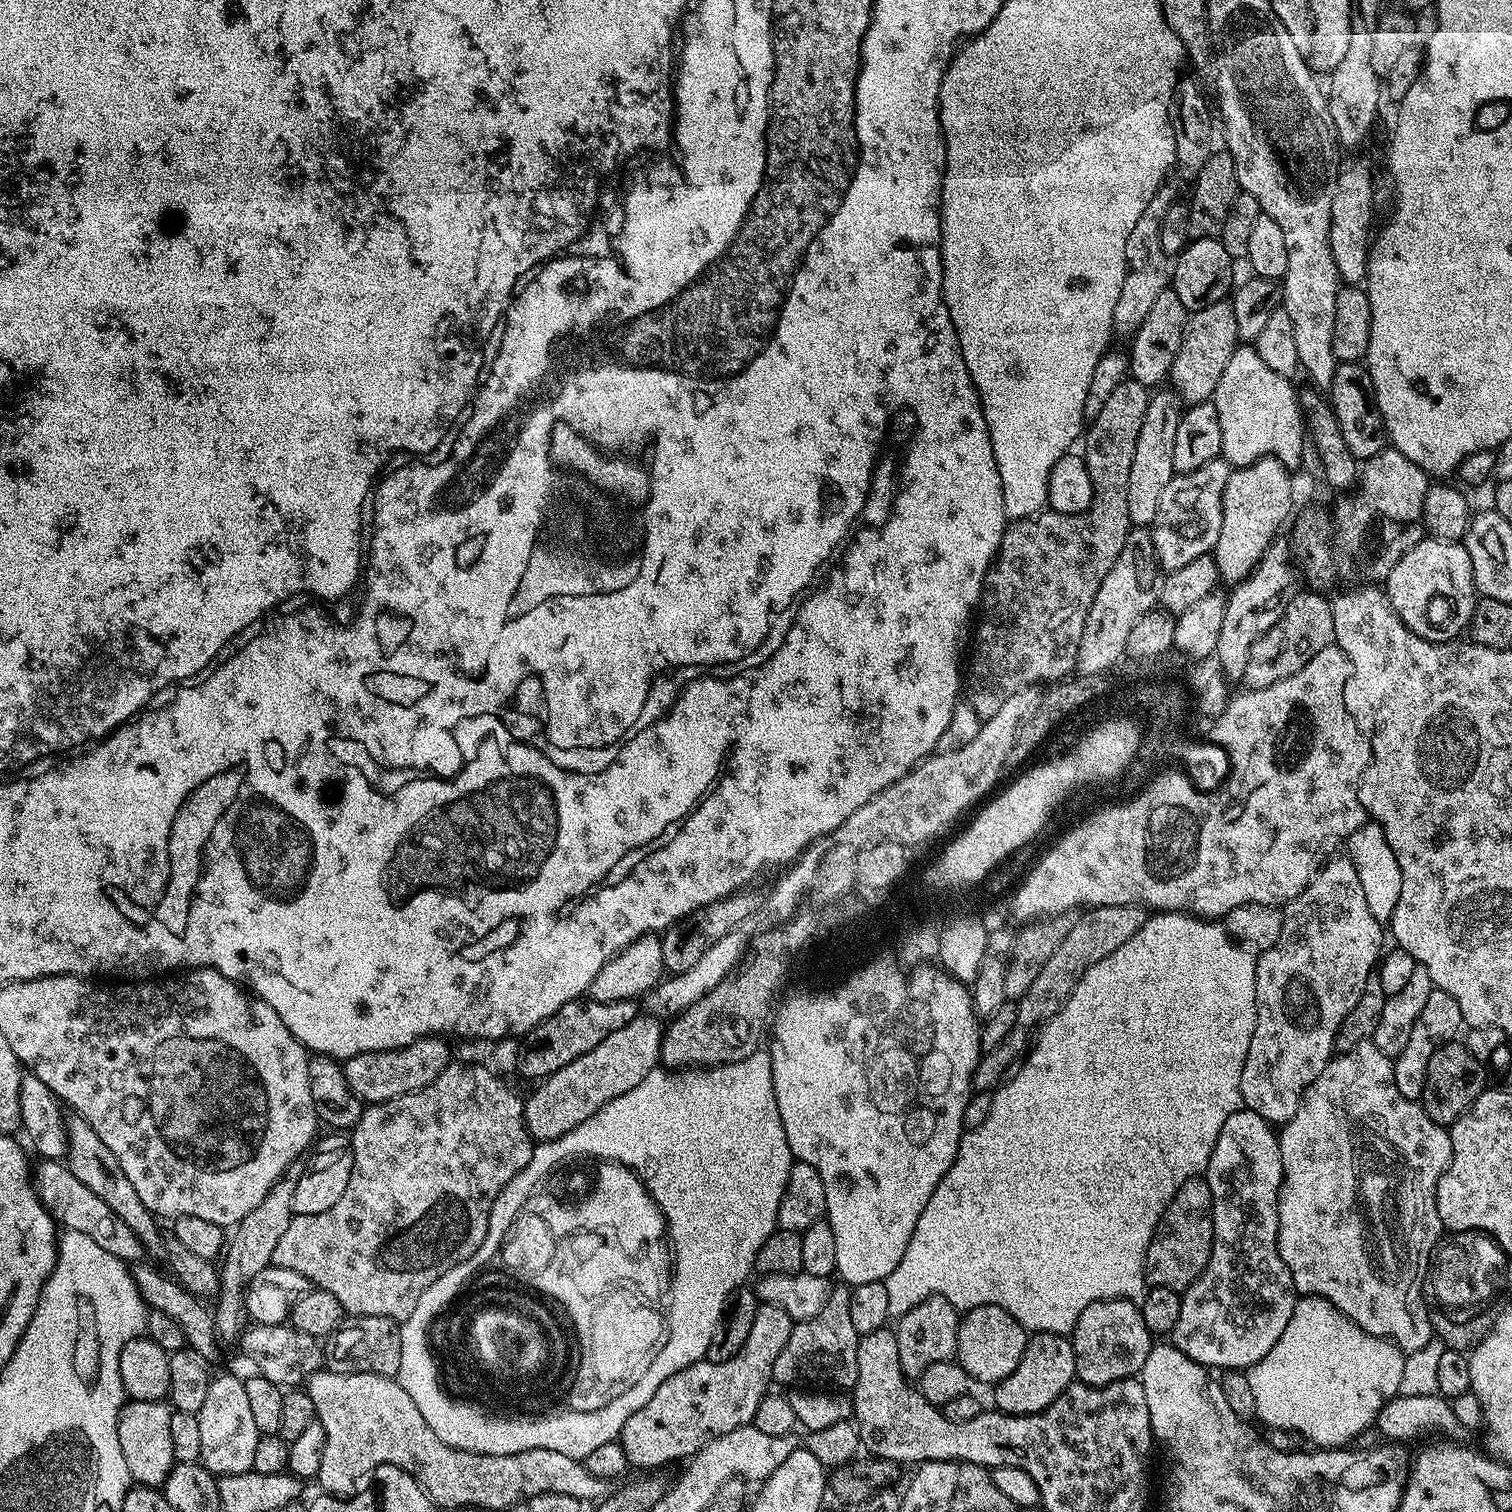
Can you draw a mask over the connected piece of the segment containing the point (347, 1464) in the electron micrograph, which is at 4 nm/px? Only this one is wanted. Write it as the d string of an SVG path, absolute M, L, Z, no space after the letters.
M321 1370L308 1377L306 1391L310 1402L314 1402L316 1419L326 1434L318 1483L324 1487L321 1489L325 1493L334 1496L347 1498L356 1495L358 1492L363 1492L370 1483L369 1477L375 1473L378 1466L383 1464L393 1464L402 1471L410 1473L424 1487L433 1505L440 1507L441 1504L444 1508L500 1508L500 1510L506 1510L510 1506L514 1506L526 1498L534 1498L538 1494L570 1494L570 1498L578 1498L582 1502L588 1502L588 1500L599 1502L610 1492L609 1481L590 1474L590 1470L583 1462L570 1458L570 1454L558 1454L558 1450L522 1450L518 1454L478 1454L477 1452L467 1452L466 1450L458 1450L454 1446L448 1446L446 1442L442 1442L442 1438L438 1438L438 1434L434 1434L434 1430L430 1430L430 1426L426 1426L426 1418L422 1418L422 1414L418 1414L418 1406L414 1406L414 1401L410 1399L410 1394L406 1394L406 1390L402 1390L399 1380L391 1376L358 1374L357 1372L354 1374L338 1374L337 1372Z

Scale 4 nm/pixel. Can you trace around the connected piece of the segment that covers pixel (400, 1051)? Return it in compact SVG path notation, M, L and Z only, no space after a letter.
M433 1034L394 1050L358 1054L343 1061L346 1082L365 1105L381 1104L384 1100L410 1094L422 1086L430 1086L430 1082L434 1082L434 1078L438 1078L438 1074L442 1074L442 1070L446 1070L446 1066L453 1059L452 1052L444 1040L447 1039Z

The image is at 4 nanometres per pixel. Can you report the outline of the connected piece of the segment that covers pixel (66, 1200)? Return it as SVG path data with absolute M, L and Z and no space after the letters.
M41 1159L39 1163L40 1165L35 1165L34 1168L36 1193L53 1220L67 1231L94 1238L94 1242L98 1242L102 1250L110 1250L110 1254L122 1261L140 1262L145 1259L144 1246L134 1234L134 1230L130 1230L130 1226L126 1226L126 1222L122 1222L122 1218L98 1194L94 1194L94 1190L82 1186L82 1182L78 1182L78 1178L74 1178L74 1174L68 1169L67 1163L46 1159Z

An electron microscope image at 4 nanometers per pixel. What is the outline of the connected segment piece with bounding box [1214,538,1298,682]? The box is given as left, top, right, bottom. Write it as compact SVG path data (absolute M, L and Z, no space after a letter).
M1277 538L1272 541L1256 569L1227 593L1226 614L1222 617L1222 630L1218 630L1218 646L1214 654L1229 681L1243 681L1250 646L1282 618L1290 598L1294 598L1298 591L1296 576L1298 580L1293 549L1289 541L1287 544L1283 538Z

